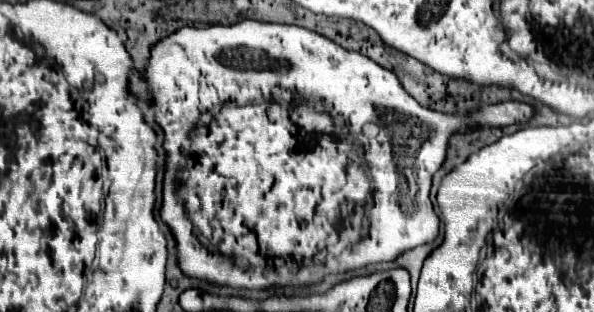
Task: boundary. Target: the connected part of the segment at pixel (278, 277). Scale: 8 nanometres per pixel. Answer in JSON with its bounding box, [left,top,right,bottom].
[143,19,533,289]

